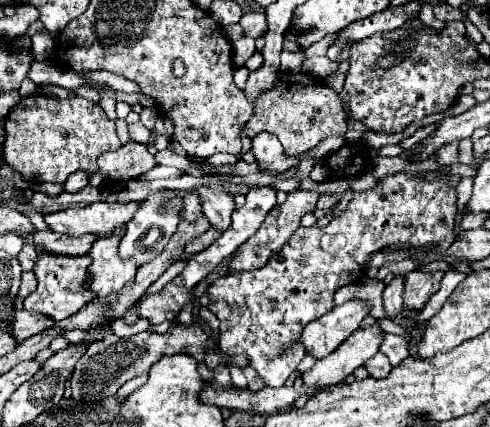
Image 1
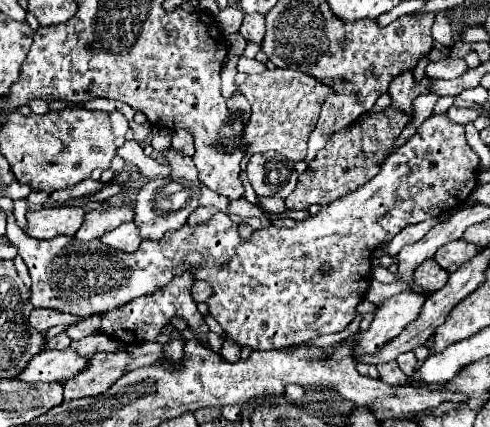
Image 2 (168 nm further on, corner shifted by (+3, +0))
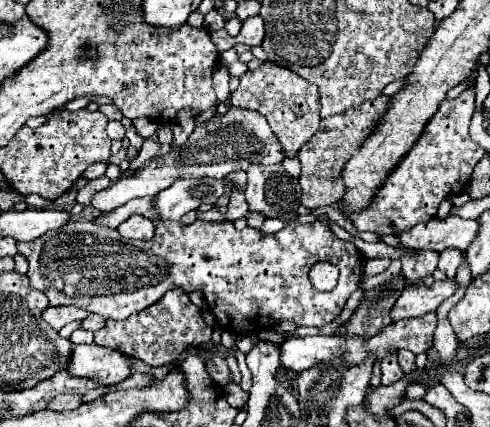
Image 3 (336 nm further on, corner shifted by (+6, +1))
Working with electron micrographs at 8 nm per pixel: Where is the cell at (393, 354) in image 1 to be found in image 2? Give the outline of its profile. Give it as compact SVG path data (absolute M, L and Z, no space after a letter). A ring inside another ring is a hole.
M413 351L399 355L395 361L399 363L399 367L403 369L403 373L405 373L407 377L411 377L411 373L415 373L415 367L417 367L417 357L415 357L415 353L413 353Z

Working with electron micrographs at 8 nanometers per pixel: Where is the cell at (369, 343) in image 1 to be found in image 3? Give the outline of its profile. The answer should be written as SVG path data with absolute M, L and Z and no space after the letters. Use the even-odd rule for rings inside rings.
M444 280L444 282L434 282L432 286L420 286L412 284L404 288L400 298L390 310L392 322L398 322L402 318L412 318L412 316L424 316L426 312L436 310L444 298L452 296L456 290L456 282Z

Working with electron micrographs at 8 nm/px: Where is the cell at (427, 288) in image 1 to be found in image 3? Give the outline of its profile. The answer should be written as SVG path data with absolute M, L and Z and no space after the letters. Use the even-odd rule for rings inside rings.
M420 250L416 256L406 256L402 258L402 274L412 280L414 284L418 280L424 280L434 272L438 264L438 254L432 250Z

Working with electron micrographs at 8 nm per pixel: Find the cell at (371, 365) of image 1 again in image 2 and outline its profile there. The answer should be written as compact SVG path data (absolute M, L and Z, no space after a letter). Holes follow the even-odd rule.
M391 361L391 363L383 363L383 365L377 365L377 371L381 375L381 379L389 385L403 385L407 381L407 375L399 369L397 361Z

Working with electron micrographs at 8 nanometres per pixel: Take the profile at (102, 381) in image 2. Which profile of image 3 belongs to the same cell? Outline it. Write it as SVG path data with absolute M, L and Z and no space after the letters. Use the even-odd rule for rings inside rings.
M68 392L68 394L60 394L60 396L56 396L56 398L52 398L50 402L48 402L48 408L50 410L74 410L74 408L78 408L82 404L82 394L72 394L72 392Z

